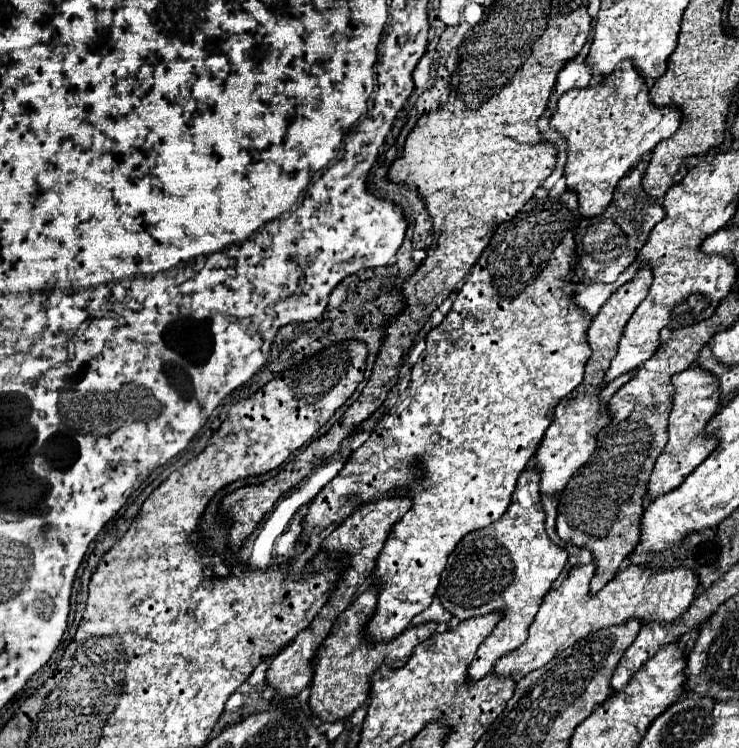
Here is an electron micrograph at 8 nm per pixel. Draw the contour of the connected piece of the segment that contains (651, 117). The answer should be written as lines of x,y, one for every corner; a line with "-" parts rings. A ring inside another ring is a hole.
625,61
623,65
615,65
597,85
569,89
559,97
557,111
551,119
551,127
567,139
567,189
579,193
579,207
585,217
601,215
611,203
619,179
647,151
653,151
659,141
671,137
681,123
681,111
677,107
657,107
651,103
649,85
633,65
633,61

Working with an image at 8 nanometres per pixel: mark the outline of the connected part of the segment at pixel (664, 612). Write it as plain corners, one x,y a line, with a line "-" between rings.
593,561
587,565
573,567
569,571
567,579
557,589
551,589
545,595
543,605
541,605
535,621
529,627
527,641
519,649
503,655
495,663
493,671
497,675
511,675
515,679
521,679
523,675
531,673
533,669
549,663
553,657
557,657
561,651
571,647
575,641
587,637
589,633
609,627
609,625
623,623
631,617
641,619
643,623
657,621
657,619
675,621
683,611
687,611
687,607
695,599
697,587
699,587
697,575
687,567
657,571
651,565
627,565
599,593
591,595
589,583
591,583
593,575
595,575

